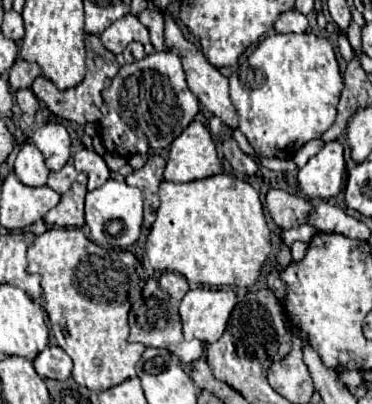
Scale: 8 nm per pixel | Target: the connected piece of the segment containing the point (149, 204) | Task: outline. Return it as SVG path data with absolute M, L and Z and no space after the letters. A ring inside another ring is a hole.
M150 155L138 171L126 177L128 185L134 185L142 189L144 197L144 227L150 229L154 219L156 219L156 209L158 209L158 185L162 183L162 173L164 173L166 161L160 155Z

